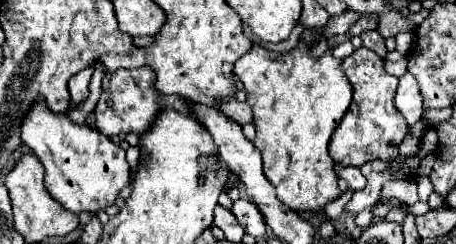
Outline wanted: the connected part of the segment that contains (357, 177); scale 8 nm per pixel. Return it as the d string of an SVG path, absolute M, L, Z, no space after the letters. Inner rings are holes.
M337 168L337 174L343 176L353 190L363 190L367 186L367 178L361 174L359 168Z

